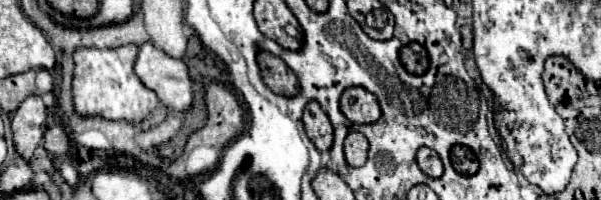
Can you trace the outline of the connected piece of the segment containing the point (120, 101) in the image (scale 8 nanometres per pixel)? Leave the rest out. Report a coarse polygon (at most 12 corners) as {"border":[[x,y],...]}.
{"border":[[139,48],[75,50],[75,112],[141,122],[159,98]]}

